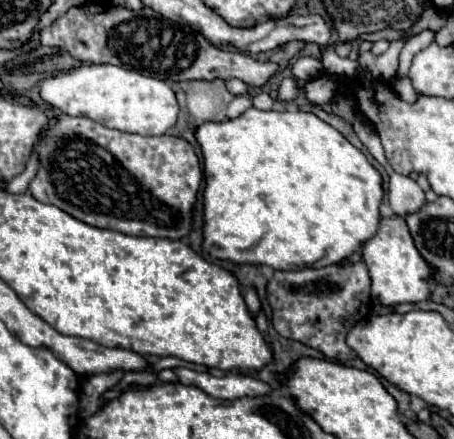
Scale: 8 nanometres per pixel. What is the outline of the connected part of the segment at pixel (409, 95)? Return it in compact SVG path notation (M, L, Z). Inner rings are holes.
M405 75L405 77L399 77L399 79L395 79L395 83L393 83L393 89L397 91L397 95L399 95L401 99L405 99L405 101L409 101L409 103L413 103L413 101L417 99L417 93L415 93L415 89L413 89L411 81L407 79L407 75Z

